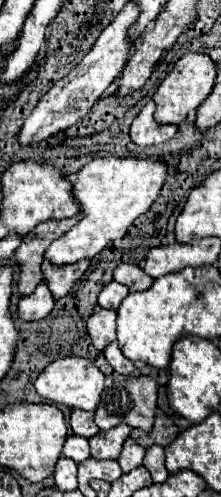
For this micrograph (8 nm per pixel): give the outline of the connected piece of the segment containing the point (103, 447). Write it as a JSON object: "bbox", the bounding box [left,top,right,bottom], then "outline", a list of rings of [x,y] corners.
{"bbox":[90,426,130,460],"outline":[[[116,426],[112,430],[100,432],[90,440],[92,448],[92,458],[94,460],[118,460],[122,444],[130,436],[130,426]]]}

